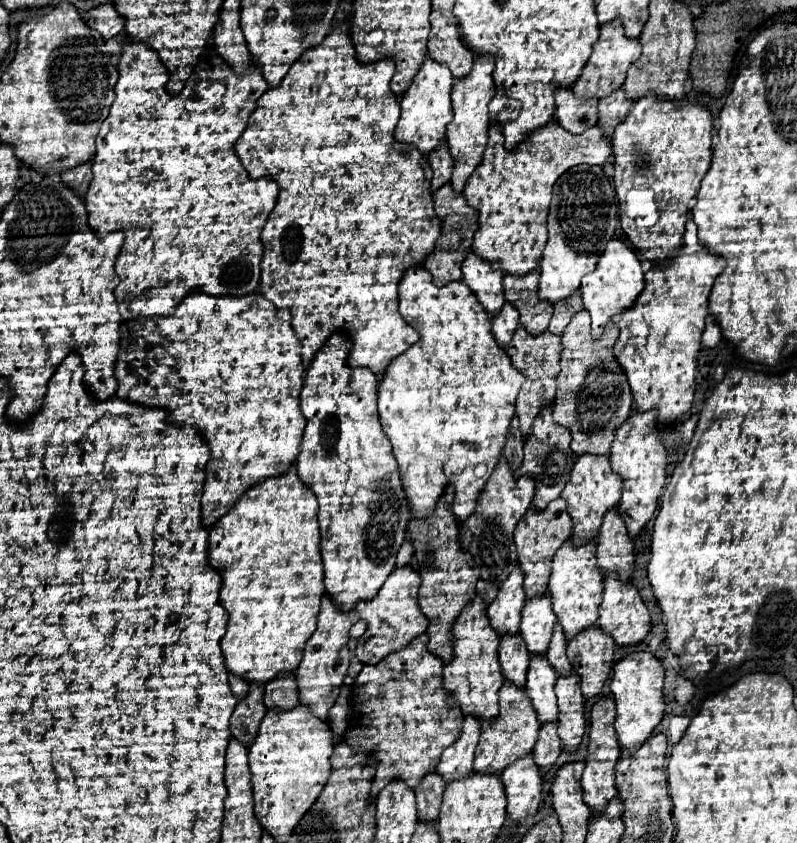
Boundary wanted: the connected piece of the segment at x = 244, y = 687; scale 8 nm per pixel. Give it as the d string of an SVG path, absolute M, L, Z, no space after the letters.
M229 675L229 687L237 701L245 699L245 695L249 693L249 685L245 683L245 679L235 679L235 675Z

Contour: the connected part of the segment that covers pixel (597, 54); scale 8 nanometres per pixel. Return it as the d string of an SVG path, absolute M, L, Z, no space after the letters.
M611 21L611 23L605 23L601 27L601 35L599 35L599 41L595 43L593 47L593 55L589 59L589 63L585 65L583 69L583 75L577 79L577 83L571 87L571 91L577 95L577 97L583 97L583 99L603 99L607 95L611 95L613 91L621 89L621 85L625 83L625 77L627 77L627 69L633 61L637 61L641 55L641 43L639 39L629 39L625 37L625 31L621 27L621 21Z

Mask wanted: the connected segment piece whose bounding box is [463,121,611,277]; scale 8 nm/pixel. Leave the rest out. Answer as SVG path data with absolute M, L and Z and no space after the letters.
M551 121L531 133L515 151L507 151L497 125L491 123L483 161L463 191L467 203L479 213L473 253L489 261L495 269L517 277L539 269L547 243L547 211L555 181L575 165L603 165L609 155L611 145L599 127L591 127L585 135L569 135L569 131L557 127L557 121Z

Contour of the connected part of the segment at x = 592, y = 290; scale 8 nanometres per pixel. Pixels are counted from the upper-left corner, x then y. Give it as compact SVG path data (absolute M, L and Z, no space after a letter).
M611 239L609 247L605 249L605 255L601 255L597 269L589 275L585 275L583 285L581 285L581 297L583 305L591 315L591 335L593 339L599 339L603 335L605 325L619 313L627 311L633 307L635 299L645 287L645 277L641 263L635 255L635 251L621 239Z

